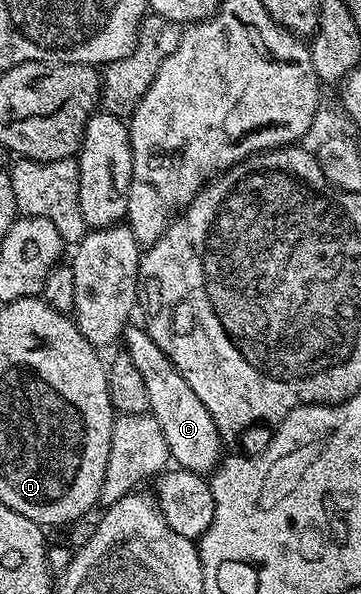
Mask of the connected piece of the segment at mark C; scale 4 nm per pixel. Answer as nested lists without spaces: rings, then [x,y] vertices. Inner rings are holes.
[[[141,324],[127,325],[120,338],[124,352],[136,363],[140,375],[144,375],[144,387],[148,390],[148,410],[151,417],[160,423],[160,431],[164,431],[164,443],[168,443],[171,462],[177,468],[187,469],[203,475],[213,474],[224,456],[224,442],[216,431],[216,423],[212,423],[212,415],[208,415],[208,407],[200,403],[196,391],[188,387],[184,375],[170,362],[168,355],[156,347],[152,335]]]

